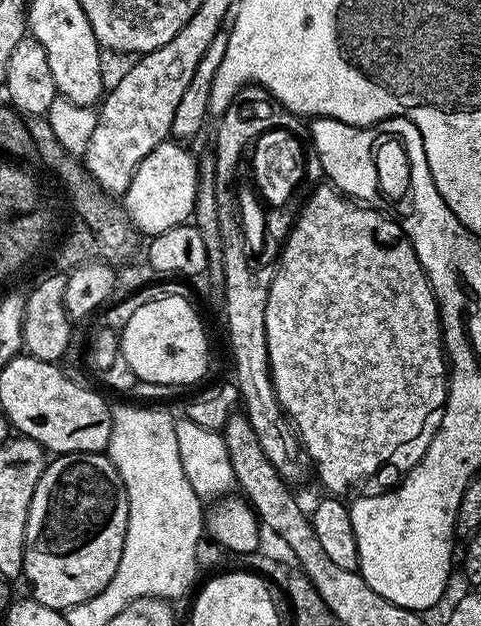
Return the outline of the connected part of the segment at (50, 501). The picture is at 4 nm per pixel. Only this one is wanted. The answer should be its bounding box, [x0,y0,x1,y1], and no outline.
[22,452,128,610]

